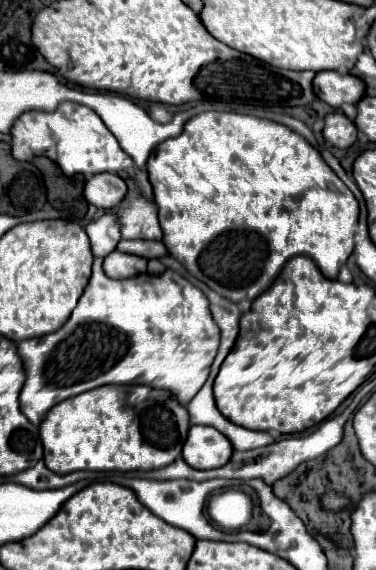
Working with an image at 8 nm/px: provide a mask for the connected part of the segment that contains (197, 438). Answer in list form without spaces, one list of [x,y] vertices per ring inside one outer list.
[[[194,425],[182,449],[184,461],[194,469],[216,469],[230,461],[232,443],[214,427]]]

